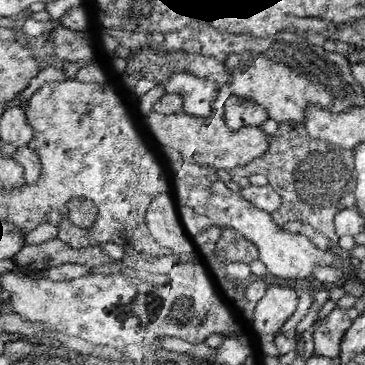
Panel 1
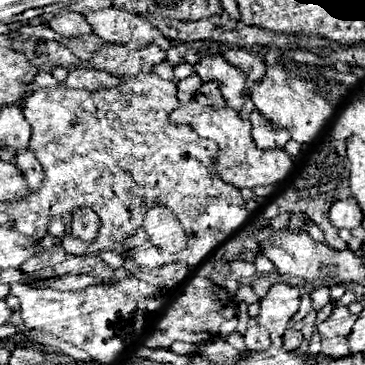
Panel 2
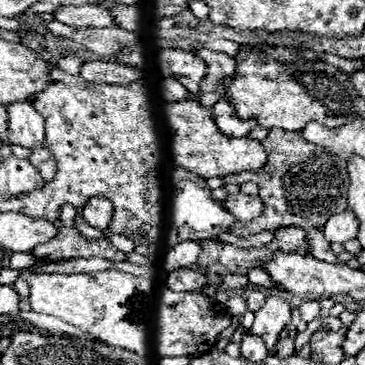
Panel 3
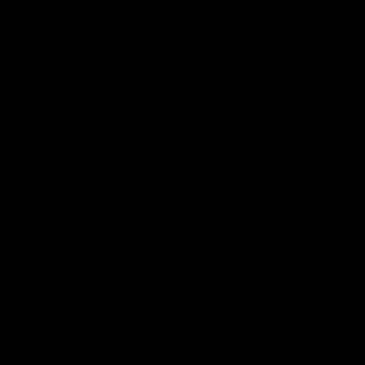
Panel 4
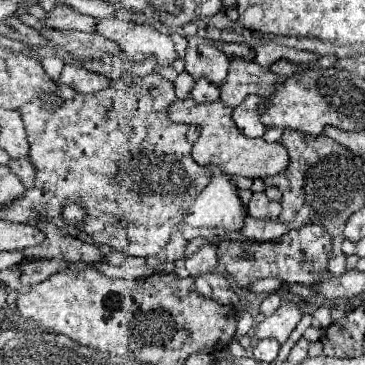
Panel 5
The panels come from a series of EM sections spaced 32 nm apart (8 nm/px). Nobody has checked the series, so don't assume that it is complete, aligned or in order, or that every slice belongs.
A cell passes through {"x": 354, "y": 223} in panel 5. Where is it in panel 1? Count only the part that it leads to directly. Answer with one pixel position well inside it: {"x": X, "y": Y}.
{"x": 349, "y": 221}

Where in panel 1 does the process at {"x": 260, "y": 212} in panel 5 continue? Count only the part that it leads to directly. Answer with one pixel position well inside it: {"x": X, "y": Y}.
{"x": 265, "y": 198}

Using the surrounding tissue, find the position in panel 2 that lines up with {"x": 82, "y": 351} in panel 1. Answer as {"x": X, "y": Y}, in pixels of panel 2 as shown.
{"x": 87, "y": 364}

